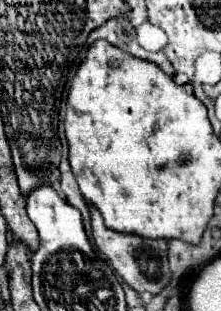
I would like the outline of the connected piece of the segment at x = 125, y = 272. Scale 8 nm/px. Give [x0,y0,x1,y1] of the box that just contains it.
[89,205,169,293]

